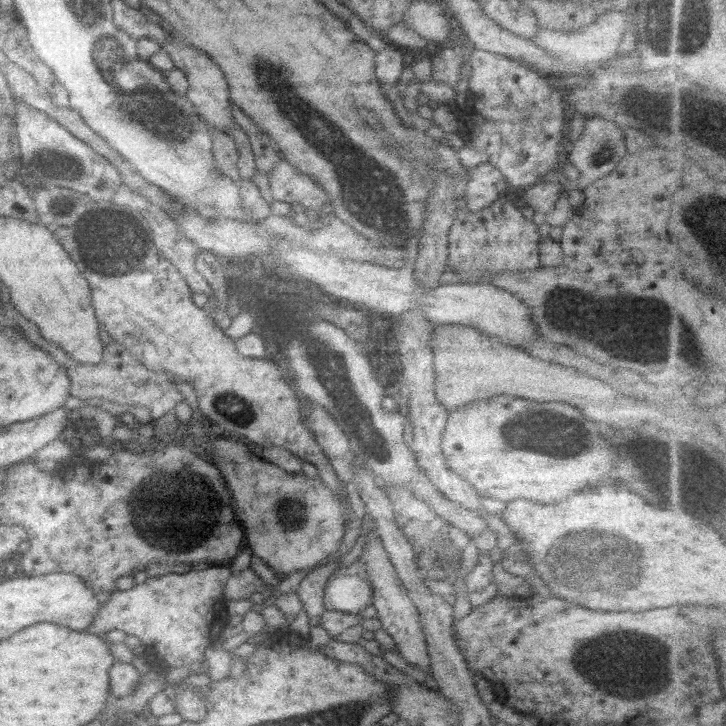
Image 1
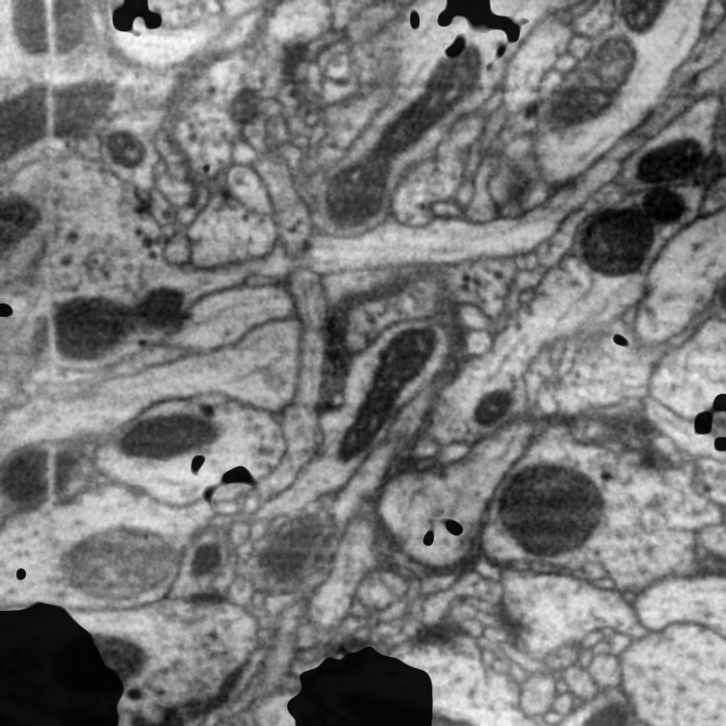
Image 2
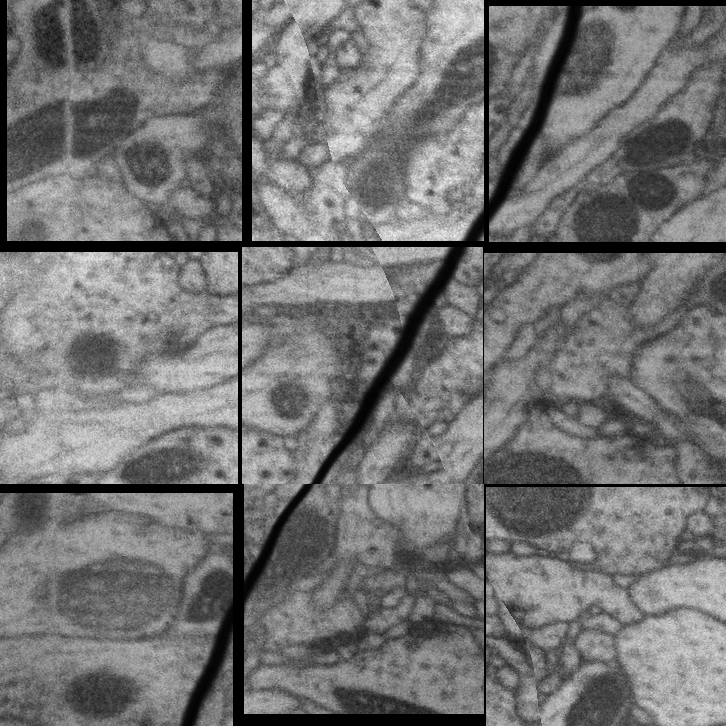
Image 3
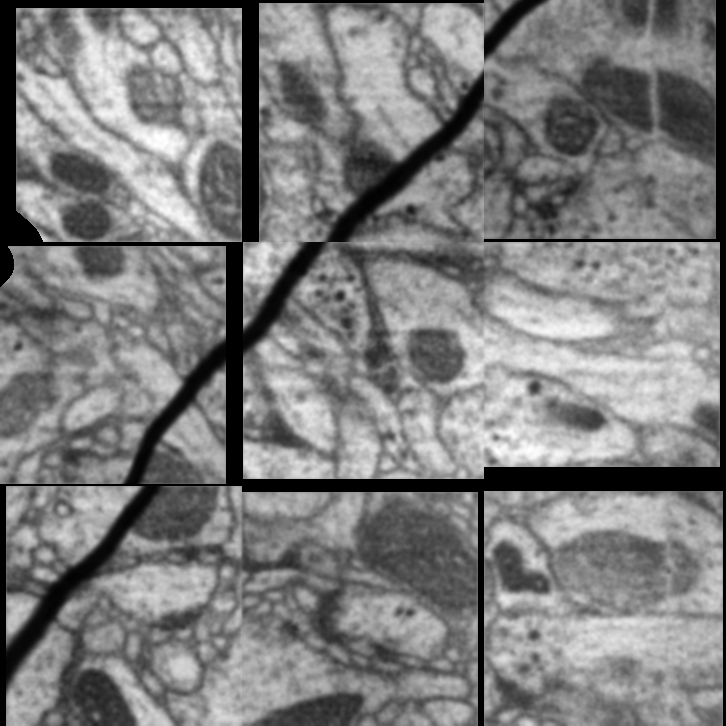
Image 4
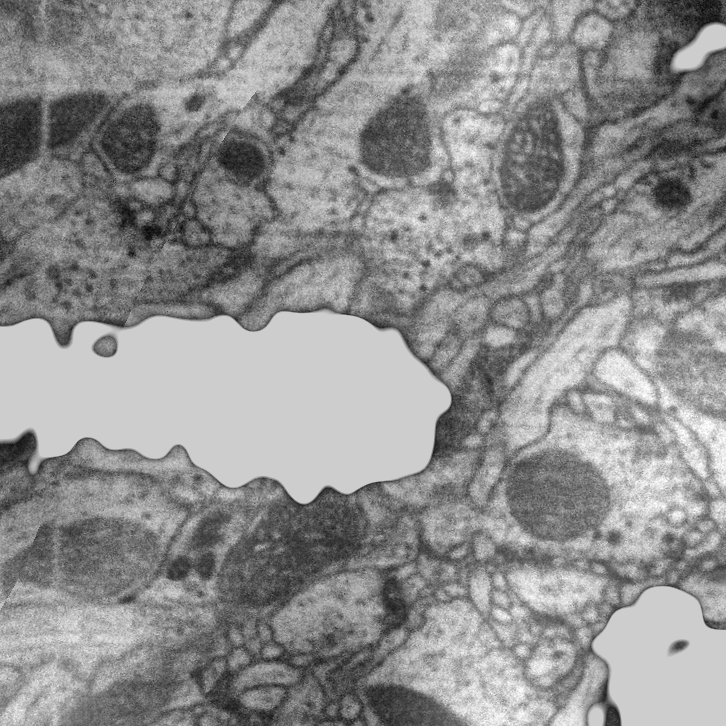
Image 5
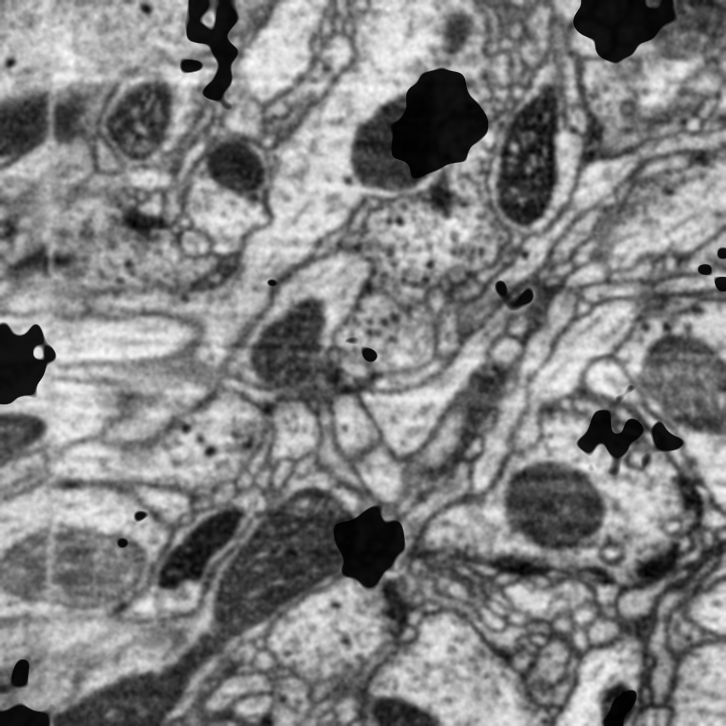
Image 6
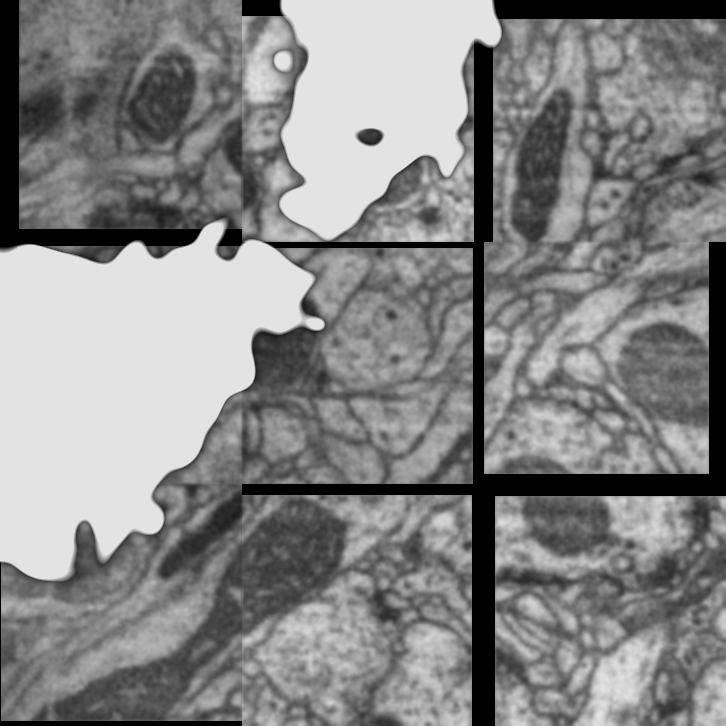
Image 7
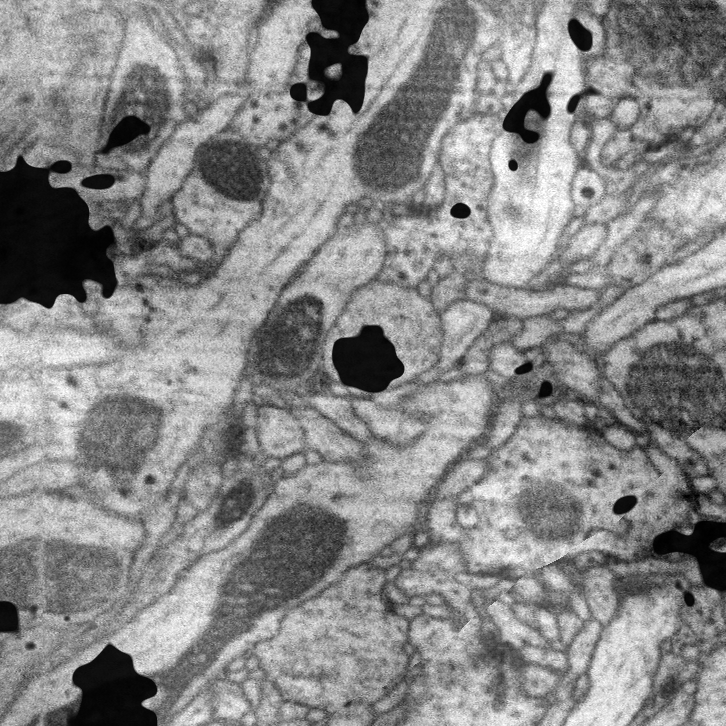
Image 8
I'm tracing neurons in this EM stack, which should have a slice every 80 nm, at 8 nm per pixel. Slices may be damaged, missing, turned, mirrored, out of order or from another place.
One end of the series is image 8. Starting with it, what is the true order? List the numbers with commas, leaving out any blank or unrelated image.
8, 7, 6, 5, 4, 3, 2, 1

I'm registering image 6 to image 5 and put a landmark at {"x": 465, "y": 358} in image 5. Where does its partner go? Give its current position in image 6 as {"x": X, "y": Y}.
{"x": 459, "y": 368}

